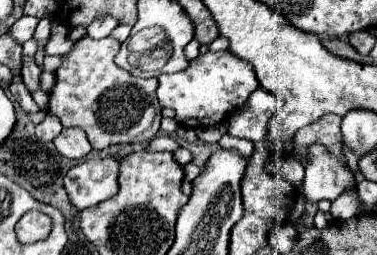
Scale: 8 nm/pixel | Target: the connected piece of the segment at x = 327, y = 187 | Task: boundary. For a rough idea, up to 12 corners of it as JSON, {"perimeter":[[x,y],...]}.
{"perimeter":[[320,143],[308,147],[304,199],[334,201],[356,179]]}

